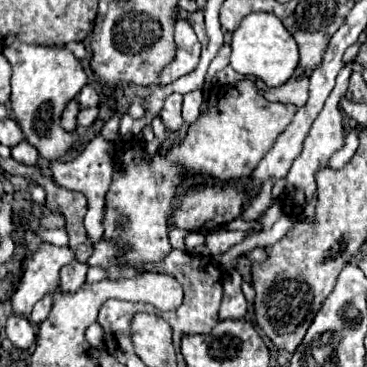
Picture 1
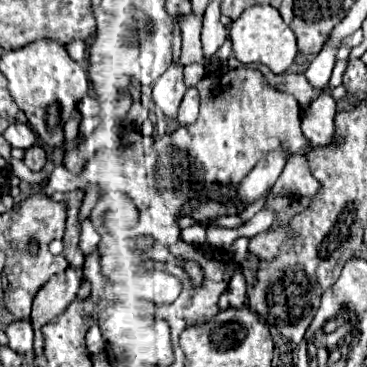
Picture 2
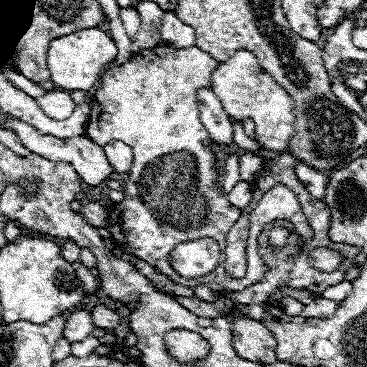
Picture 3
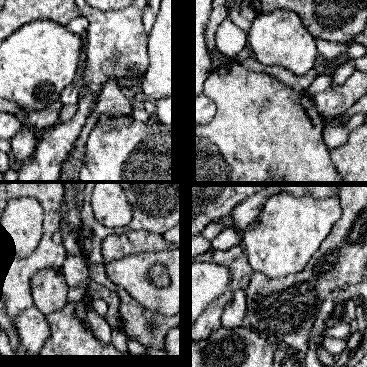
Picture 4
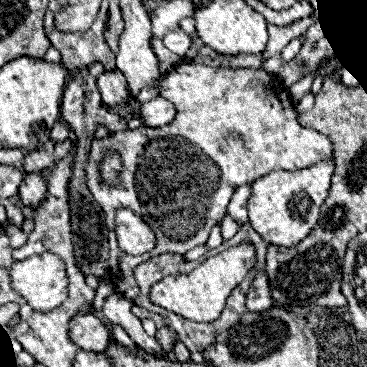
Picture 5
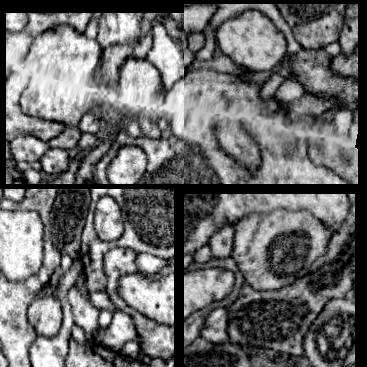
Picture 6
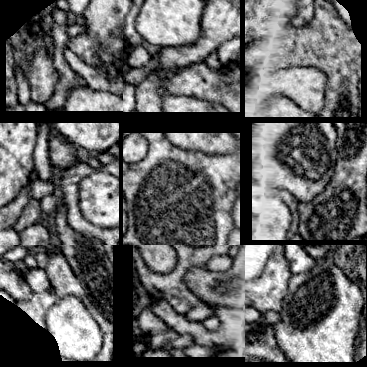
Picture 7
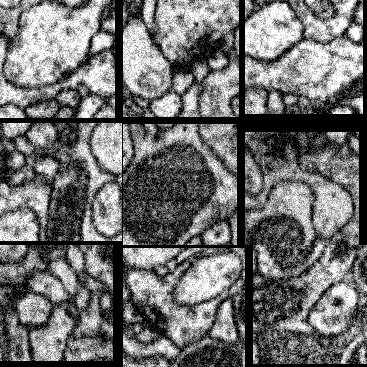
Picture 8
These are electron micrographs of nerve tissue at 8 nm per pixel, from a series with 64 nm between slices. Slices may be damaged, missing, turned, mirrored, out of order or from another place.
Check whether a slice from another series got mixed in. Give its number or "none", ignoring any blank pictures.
none

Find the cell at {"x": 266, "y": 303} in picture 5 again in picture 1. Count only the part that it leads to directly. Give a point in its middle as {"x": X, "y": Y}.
{"x": 234, "y": 307}

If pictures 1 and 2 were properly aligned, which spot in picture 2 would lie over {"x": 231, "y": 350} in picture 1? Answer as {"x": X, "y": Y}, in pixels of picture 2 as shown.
{"x": 234, "y": 335}

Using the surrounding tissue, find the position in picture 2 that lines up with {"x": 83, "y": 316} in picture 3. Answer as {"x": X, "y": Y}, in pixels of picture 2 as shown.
{"x": 31, "y": 137}

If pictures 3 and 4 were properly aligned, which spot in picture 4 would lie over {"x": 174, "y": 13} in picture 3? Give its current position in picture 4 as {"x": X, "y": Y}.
{"x": 354, "y": 118}

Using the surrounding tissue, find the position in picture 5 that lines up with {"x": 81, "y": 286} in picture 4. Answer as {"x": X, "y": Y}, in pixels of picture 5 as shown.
{"x": 122, "y": 316}

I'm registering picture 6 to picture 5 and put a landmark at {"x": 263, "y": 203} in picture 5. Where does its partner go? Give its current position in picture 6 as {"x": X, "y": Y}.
{"x": 251, "y": 242}

